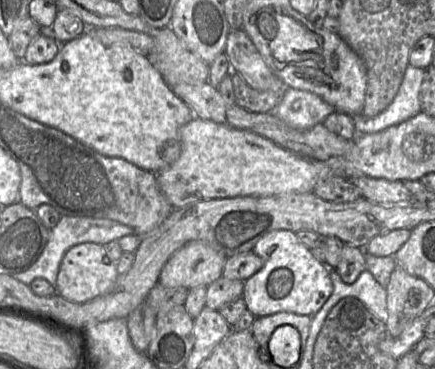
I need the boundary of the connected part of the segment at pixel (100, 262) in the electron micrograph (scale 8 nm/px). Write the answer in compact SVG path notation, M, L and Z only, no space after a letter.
M85 242L72 246L64 254L60 263L56 292L73 302L86 302L109 292L119 274L114 261L102 244Z

